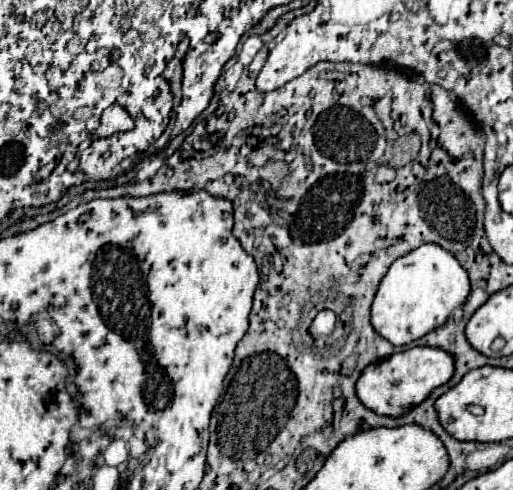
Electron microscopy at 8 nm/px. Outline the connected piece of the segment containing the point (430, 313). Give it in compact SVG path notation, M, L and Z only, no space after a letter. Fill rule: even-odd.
M424 244L390 266L372 304L372 324L388 342L404 346L444 326L452 312L466 302L468 294L468 274L456 258L436 244Z

